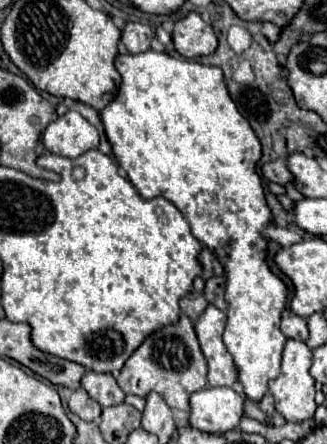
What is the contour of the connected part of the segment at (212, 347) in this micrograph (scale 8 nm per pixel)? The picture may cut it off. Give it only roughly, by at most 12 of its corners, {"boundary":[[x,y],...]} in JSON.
{"boundary":[[210,305],[194,325],[210,387],[232,387],[238,367],[222,341],[226,313]]}

